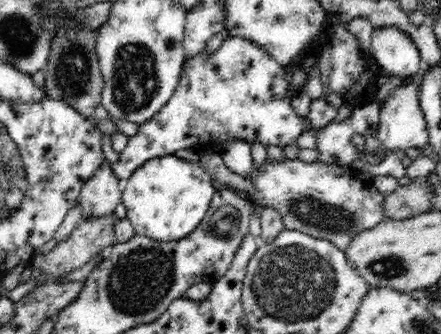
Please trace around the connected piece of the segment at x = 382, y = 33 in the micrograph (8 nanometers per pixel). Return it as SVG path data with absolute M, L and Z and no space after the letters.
M397 28L374 29L369 55L376 60L381 74L389 77L409 78L423 70L415 41Z

